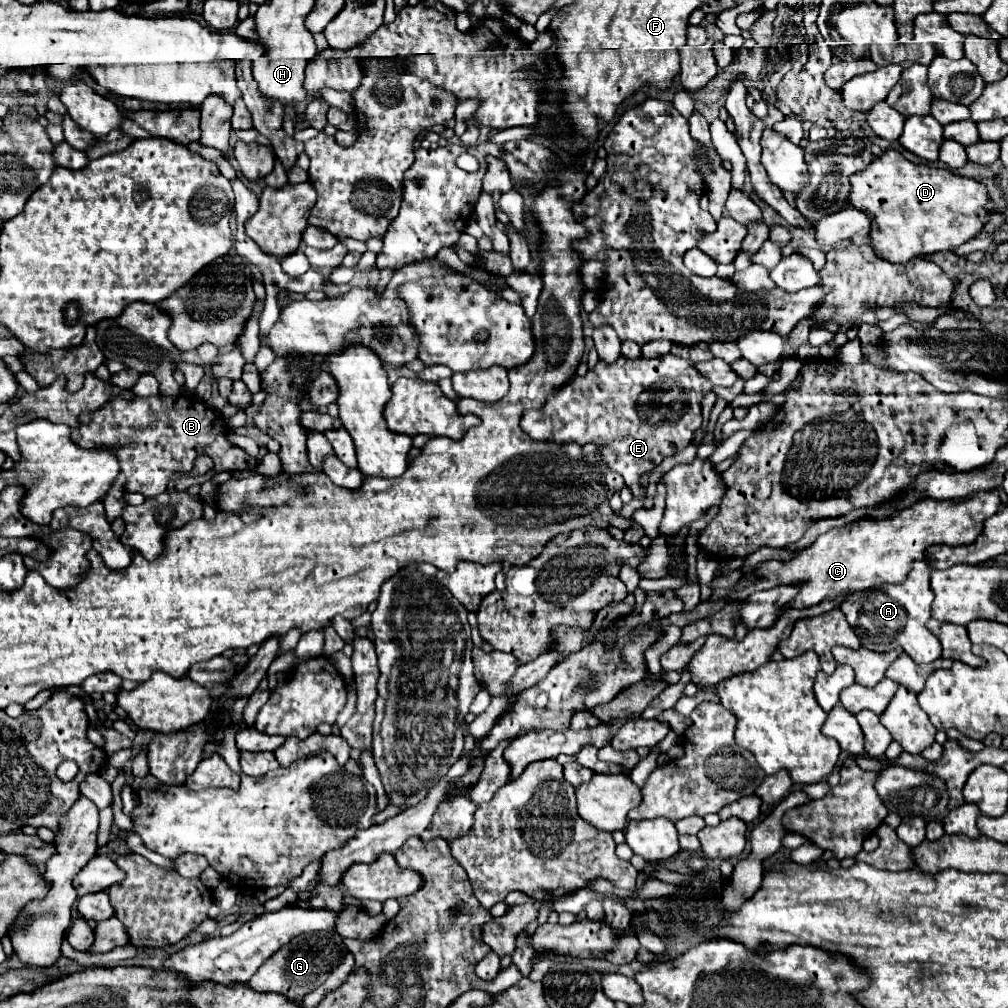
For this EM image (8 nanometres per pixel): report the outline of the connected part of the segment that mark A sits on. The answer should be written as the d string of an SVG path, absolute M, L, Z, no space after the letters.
M925 560L913 562L913 570L903 584L885 584L879 588L853 592L839 606L863 648L873 652L889 652L901 646L917 664L929 664L941 656L941 642L937 642L937 636L933 636L925 626L931 618L933 602L929 574L931 566Z

